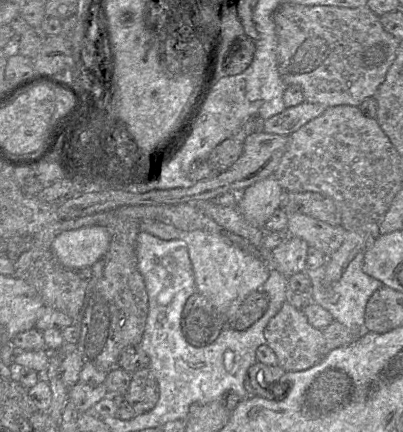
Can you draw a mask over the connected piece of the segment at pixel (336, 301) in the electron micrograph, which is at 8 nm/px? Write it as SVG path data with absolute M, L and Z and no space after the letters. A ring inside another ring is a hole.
M360 251L356 257L348 264L341 278L331 286L325 285L325 268L326 264L318 268L306 268L305 272L311 281L309 298L312 302L319 304L329 311L333 319L341 324L350 326L364 327L365 308L370 296L383 283L366 273L362 267L364 262L364 251Z

